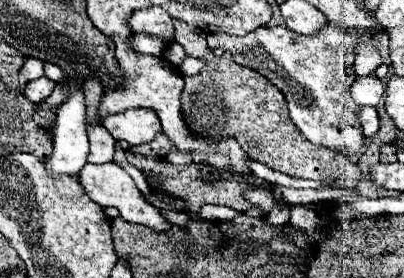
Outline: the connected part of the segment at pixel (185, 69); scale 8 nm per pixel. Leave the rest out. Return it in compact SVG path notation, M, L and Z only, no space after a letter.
M188 56L188 58L180 64L180 72L182 72L184 76L194 76L194 74L198 74L198 72L202 70L202 66L204 66L204 60L202 60L202 58L192 58L192 56Z

